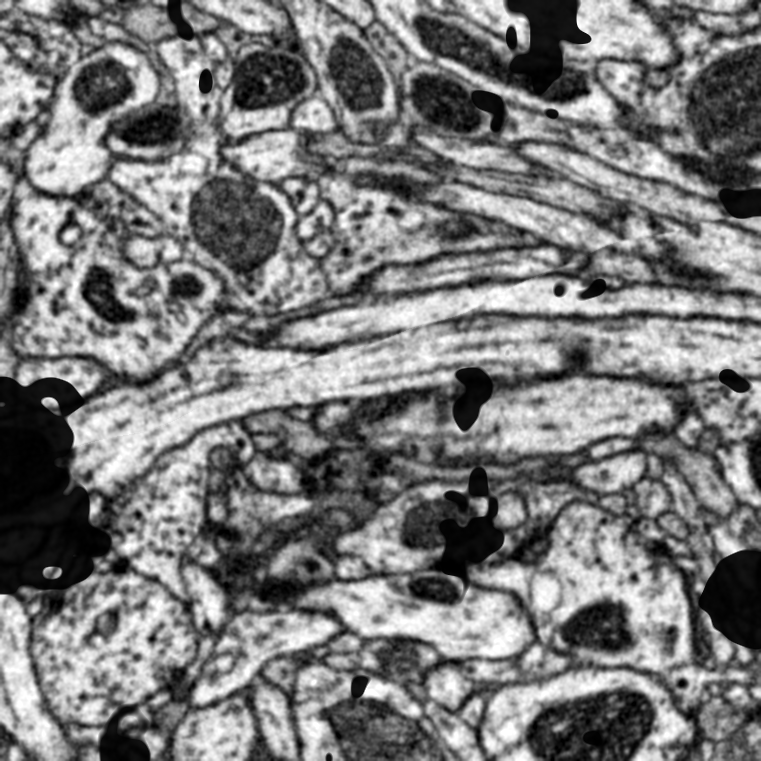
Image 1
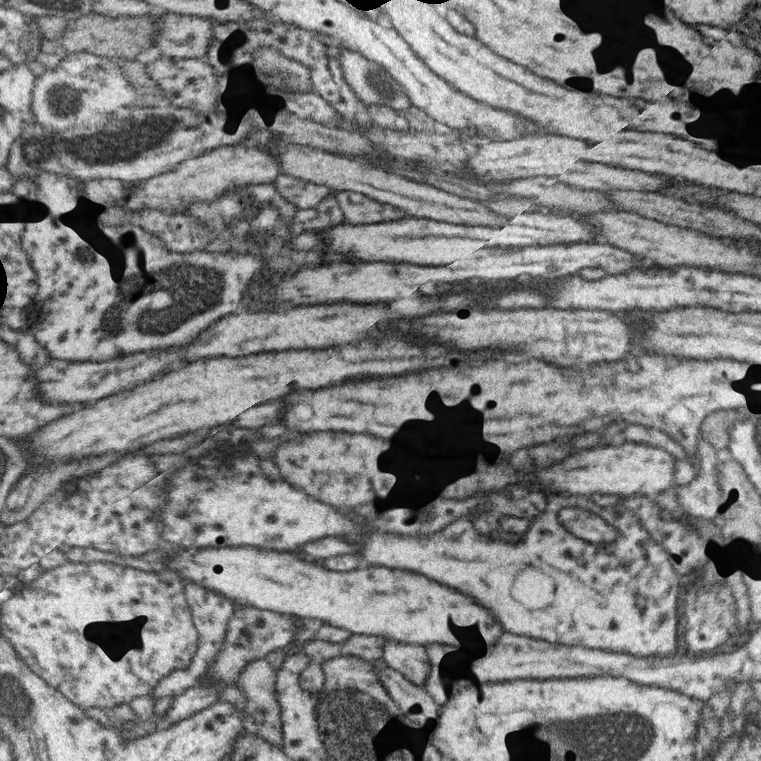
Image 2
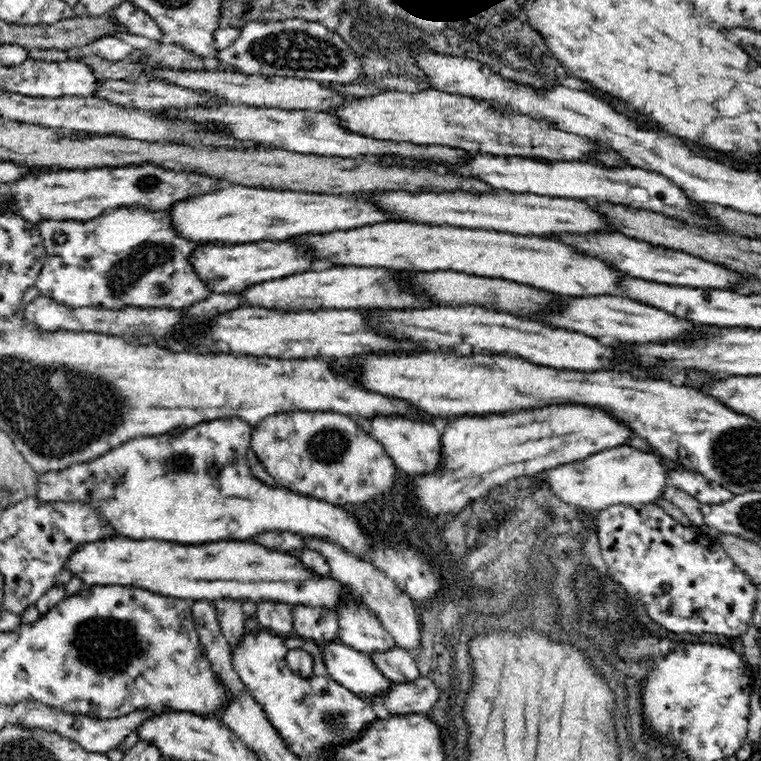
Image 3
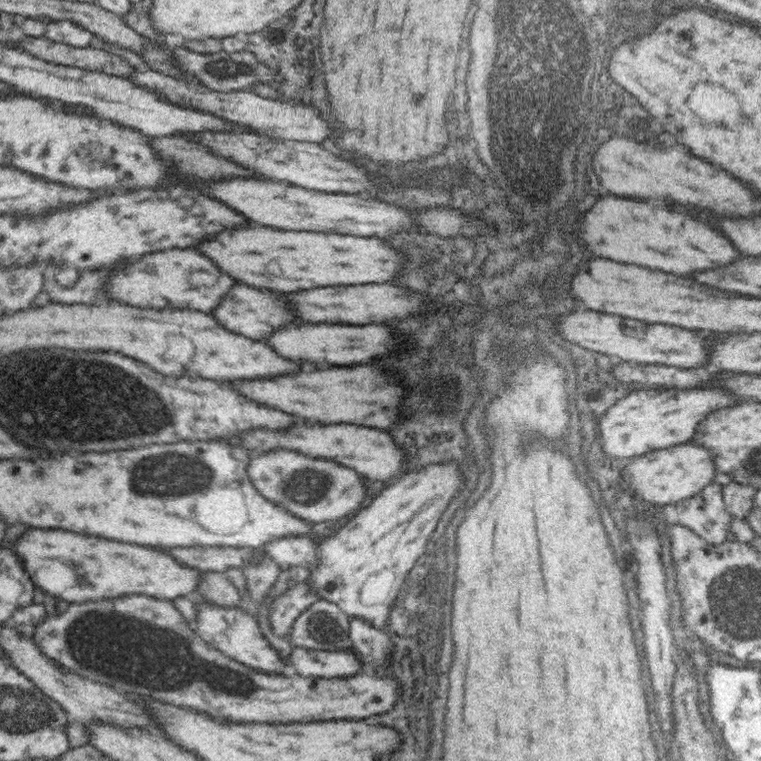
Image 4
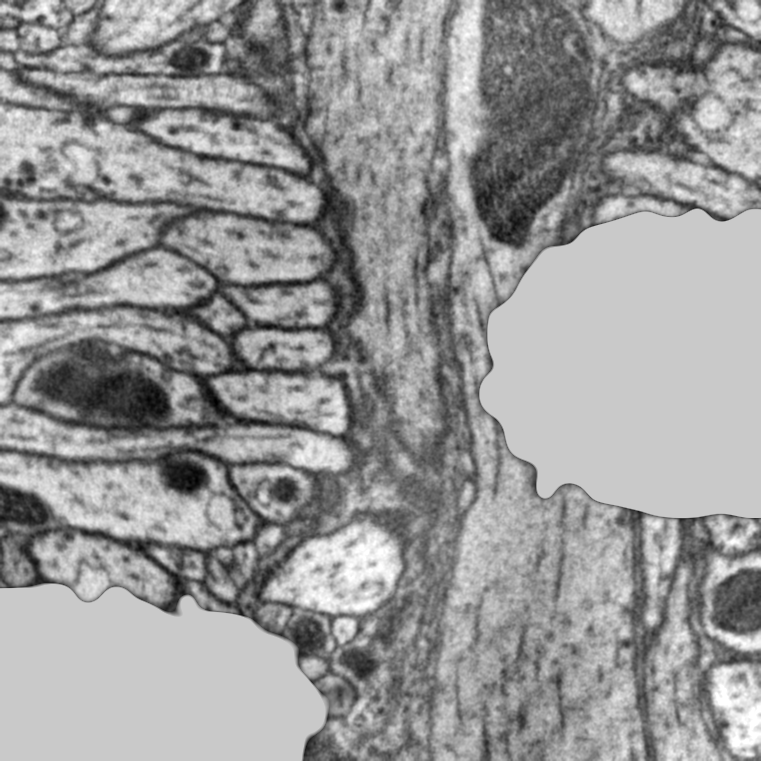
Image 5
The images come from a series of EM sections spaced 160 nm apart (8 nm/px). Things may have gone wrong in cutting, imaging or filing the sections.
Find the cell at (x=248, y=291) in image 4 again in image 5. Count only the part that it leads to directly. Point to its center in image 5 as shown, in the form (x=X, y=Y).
(x=221, y=316)

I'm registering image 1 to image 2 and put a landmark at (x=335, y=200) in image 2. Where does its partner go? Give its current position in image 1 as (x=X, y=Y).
(x=319, y=203)

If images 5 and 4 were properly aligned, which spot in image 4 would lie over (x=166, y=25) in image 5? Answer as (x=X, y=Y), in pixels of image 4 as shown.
(x=188, y=32)

